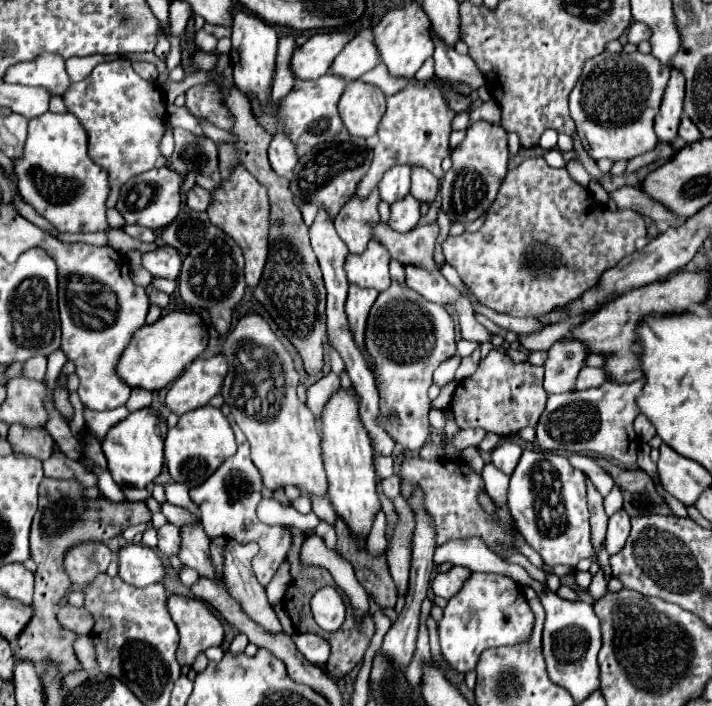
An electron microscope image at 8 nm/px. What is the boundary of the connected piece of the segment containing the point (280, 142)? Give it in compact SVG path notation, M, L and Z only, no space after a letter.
M276 133L272 137L270 149L268 149L268 157L270 157L270 165L278 175L286 175L294 169L296 161L298 161L298 153L296 147L292 145L292 141L288 137L284 137L282 133Z

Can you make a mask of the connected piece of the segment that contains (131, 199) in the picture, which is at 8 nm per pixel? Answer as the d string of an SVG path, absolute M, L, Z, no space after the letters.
M158 167L158 169L150 169L144 171L140 175L130 177L122 189L120 189L120 197L116 201L116 209L122 213L126 223L134 223L134 225L142 225L148 229L162 229L164 225L170 225L170 221L176 219L176 215L180 213L180 177L176 171L168 169L168 167Z

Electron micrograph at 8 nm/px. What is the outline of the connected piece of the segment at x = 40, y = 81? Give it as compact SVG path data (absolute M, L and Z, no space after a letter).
M40 55L36 61L26 61L8 69L6 83L46 87L52 95L62 95L68 89L68 75L64 69L64 59L56 55Z

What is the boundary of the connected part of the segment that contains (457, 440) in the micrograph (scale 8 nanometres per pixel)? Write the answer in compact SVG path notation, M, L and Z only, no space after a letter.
M464 429L464 431L458 431L454 435L452 443L458 451L464 451L466 447L478 447L484 437L486 437L484 429Z

